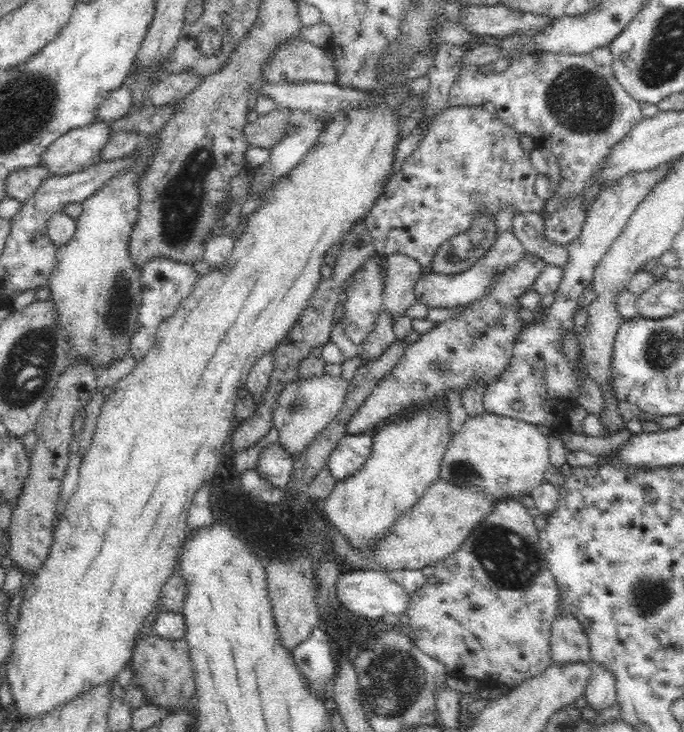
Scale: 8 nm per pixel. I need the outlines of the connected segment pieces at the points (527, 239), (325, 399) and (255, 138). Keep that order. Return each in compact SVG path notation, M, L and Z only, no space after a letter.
M536 212L515 214L510 229L528 254L540 257L546 265L561 267L567 261L567 252L562 246L555 246L546 239L544 220Z
M328 373L308 379L300 378L288 384L278 395L276 408L272 410L271 427L278 432L278 441L282 448L292 456L302 452L317 434L320 434L336 419L347 402L348 392L349 382Z
M276 108L269 114L258 116L256 122L244 126L244 138L251 147L271 150L288 132L293 113L288 109Z

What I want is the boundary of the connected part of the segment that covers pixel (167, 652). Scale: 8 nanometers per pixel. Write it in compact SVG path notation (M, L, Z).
M146 636L138 640L131 660L131 683L142 689L147 702L171 710L186 707L195 693L195 676L188 644L182 639L168 640L159 636Z

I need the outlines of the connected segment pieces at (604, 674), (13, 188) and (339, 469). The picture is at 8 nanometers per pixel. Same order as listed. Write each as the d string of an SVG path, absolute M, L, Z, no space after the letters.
M589 662L589 679L584 696L590 706L600 712L603 708L613 706L617 702L616 675L610 667L598 662Z
M44 165L16 170L6 180L6 196L22 202L30 200L30 196L36 194L36 190L50 175L50 169Z
M369 432L342 437L340 444L332 450L326 466L334 481L344 481L360 470L369 457L372 445Z

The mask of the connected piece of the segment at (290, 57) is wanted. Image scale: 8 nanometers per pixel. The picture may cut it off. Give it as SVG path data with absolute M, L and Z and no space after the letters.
M294 36L292 40L278 46L278 50L270 56L261 81L336 83L338 69L335 57L326 49L318 48Z

